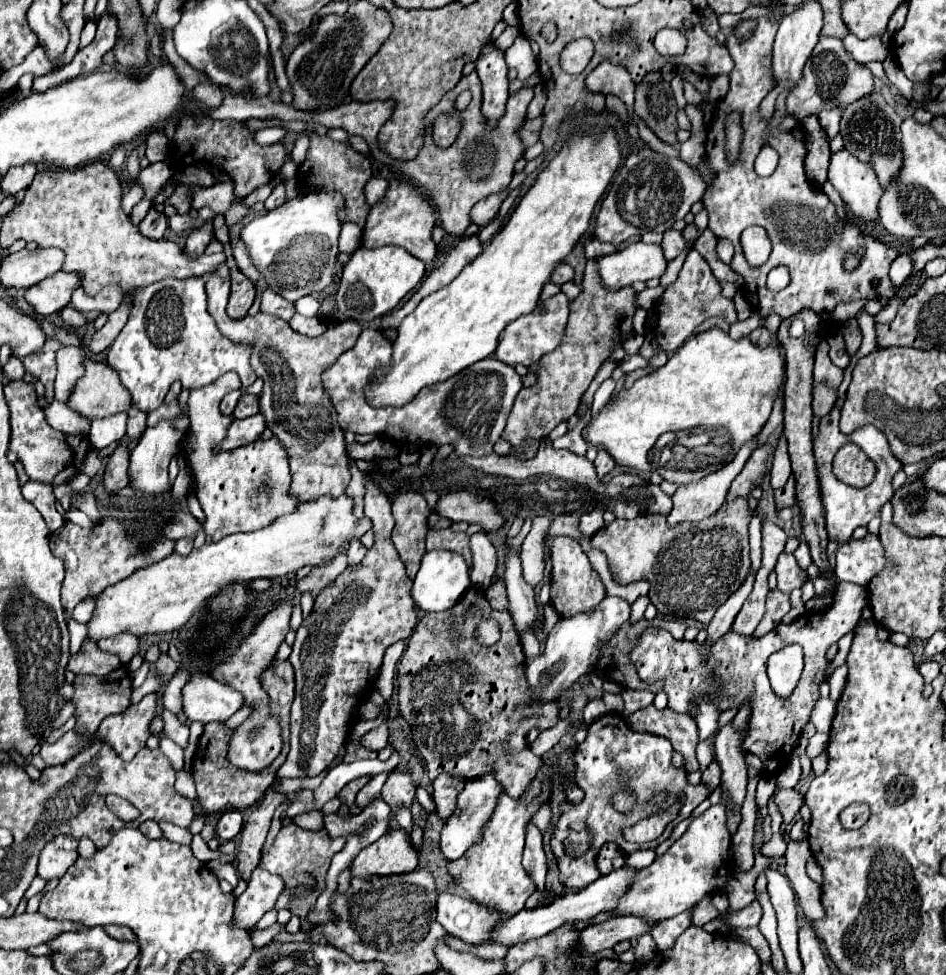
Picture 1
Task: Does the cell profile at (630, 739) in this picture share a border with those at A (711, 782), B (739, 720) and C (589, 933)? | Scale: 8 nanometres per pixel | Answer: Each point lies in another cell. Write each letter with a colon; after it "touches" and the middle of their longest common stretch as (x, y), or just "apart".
A: touches (706, 787)
B: apart
C: apart

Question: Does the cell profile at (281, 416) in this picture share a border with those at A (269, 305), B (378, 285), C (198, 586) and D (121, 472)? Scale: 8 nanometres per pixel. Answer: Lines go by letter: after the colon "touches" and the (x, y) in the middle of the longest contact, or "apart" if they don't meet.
A: touches (275, 316)
B: touches (351, 319)
C: touches (322, 496)
D: apart

